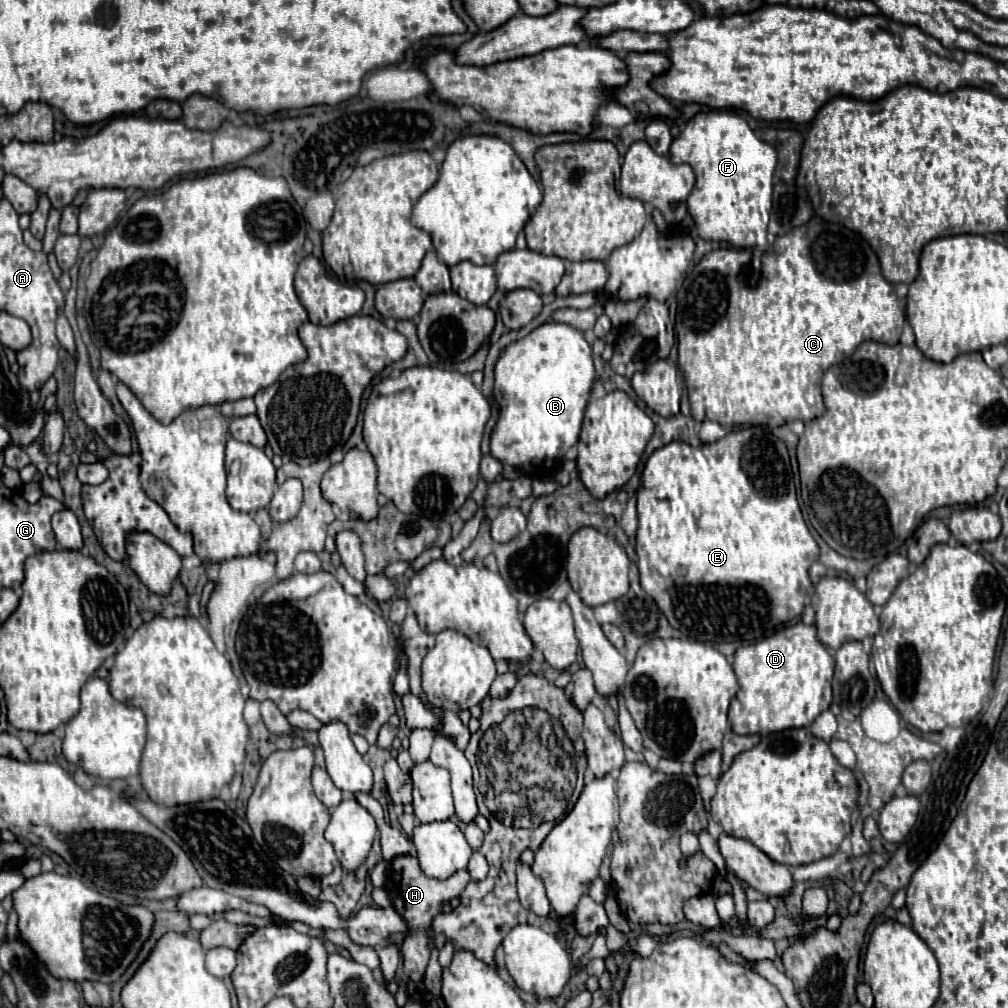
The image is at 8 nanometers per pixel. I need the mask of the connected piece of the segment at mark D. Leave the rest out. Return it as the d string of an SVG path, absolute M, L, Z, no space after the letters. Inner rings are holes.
M803 622L787 626L753 646L739 648L735 652L733 670L741 688L728 711L733 732L771 734L809 726L832 702L834 668L835 660L817 640L815 626Z

